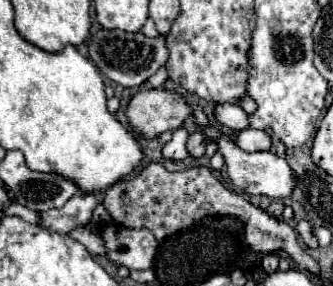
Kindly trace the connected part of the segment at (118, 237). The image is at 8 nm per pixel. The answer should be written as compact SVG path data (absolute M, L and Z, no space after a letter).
M122 225L102 227L108 259L128 269L150 269L158 241L148 229L126 229Z

